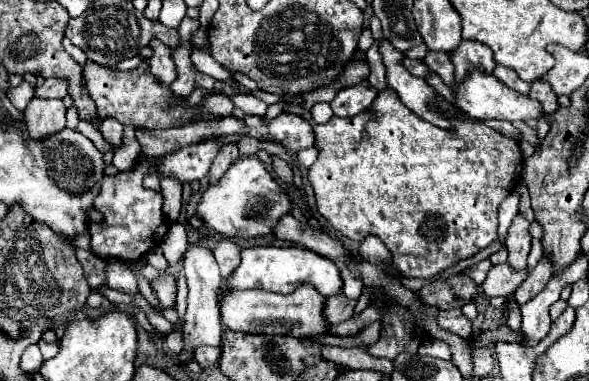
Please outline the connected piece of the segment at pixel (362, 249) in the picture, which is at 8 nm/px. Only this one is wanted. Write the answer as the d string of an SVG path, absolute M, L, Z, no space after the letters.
M367 235L365 241L359 243L359 253L363 259L369 259L373 263L381 263L381 261L389 261L389 253L387 247L379 241L379 237L375 235Z

